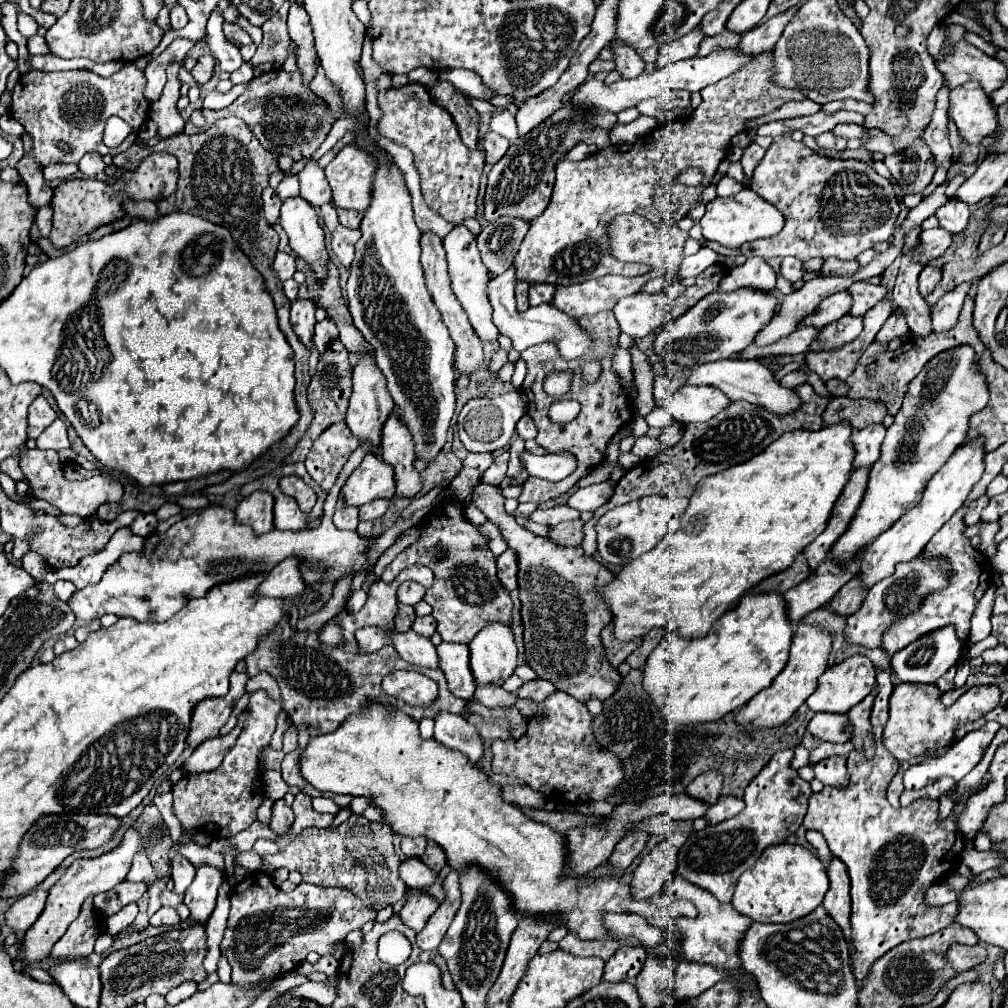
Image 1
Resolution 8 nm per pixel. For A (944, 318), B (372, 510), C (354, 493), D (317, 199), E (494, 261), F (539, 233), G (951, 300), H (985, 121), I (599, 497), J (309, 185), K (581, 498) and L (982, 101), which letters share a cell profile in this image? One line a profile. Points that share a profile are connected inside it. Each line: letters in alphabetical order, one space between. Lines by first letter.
A G
B
C
D J
E
F
H L
I K

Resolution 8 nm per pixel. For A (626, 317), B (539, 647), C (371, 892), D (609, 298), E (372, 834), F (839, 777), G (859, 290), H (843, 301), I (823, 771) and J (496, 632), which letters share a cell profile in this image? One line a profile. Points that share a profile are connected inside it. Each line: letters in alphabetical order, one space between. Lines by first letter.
A
B
C E
D
F I
G
H
J

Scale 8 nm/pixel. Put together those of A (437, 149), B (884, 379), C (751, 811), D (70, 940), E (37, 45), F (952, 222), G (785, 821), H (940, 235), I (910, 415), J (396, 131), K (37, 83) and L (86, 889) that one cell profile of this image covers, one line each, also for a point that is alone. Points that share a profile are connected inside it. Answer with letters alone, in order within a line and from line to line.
A J
B
C G
D
E
F
H
I
K
L

